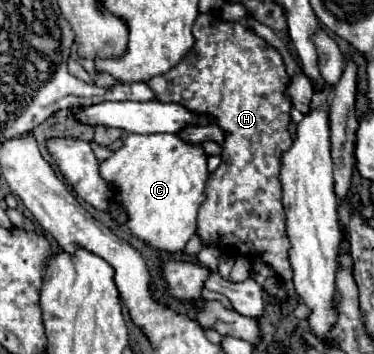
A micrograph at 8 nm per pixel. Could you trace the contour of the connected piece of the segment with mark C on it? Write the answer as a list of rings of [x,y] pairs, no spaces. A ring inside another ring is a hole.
[[[172,133],[126,135],[122,149],[100,163],[102,179],[112,187],[114,203],[126,213],[120,231],[144,241],[160,253],[178,253],[196,233],[196,215],[206,199],[206,155],[200,145],[180,141]]]

